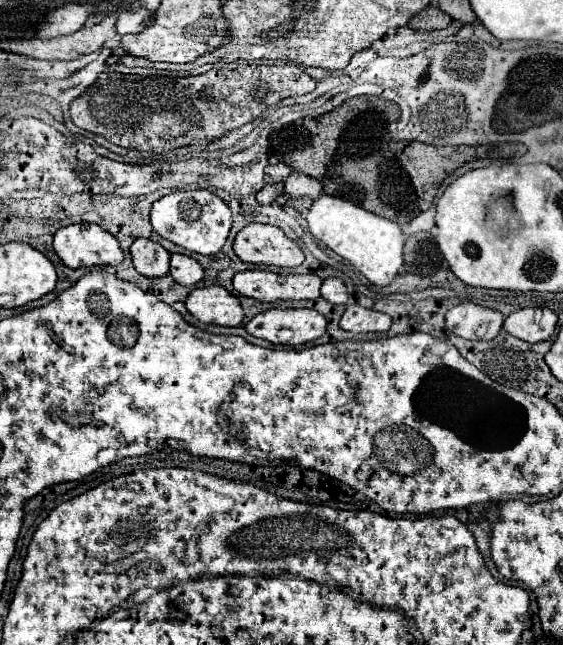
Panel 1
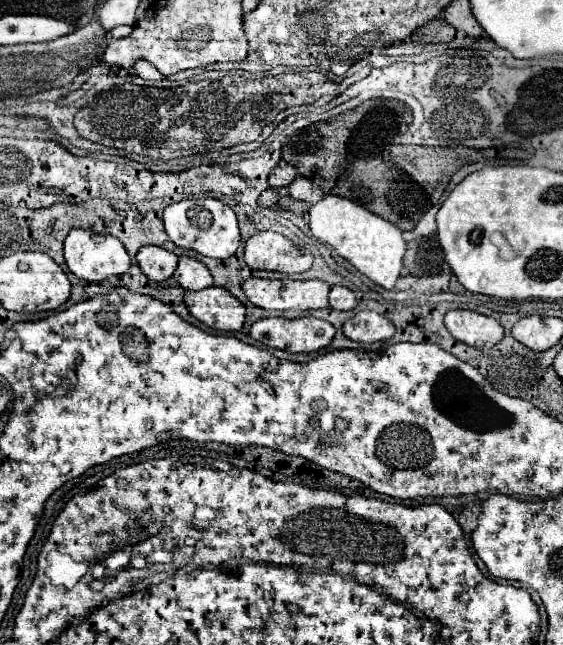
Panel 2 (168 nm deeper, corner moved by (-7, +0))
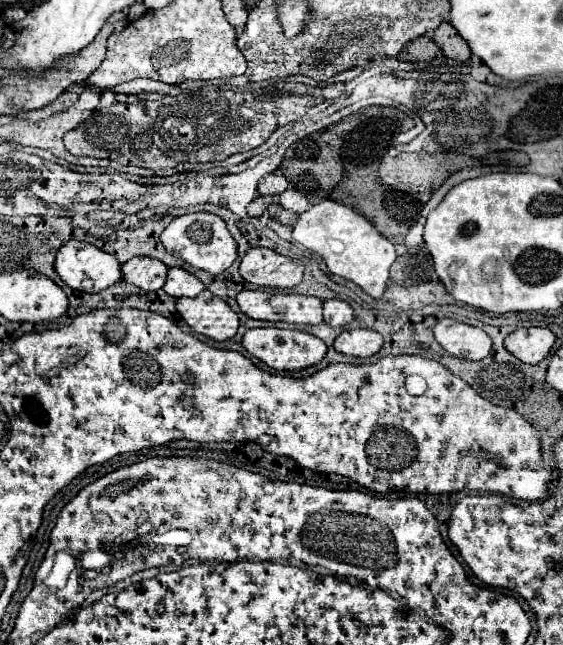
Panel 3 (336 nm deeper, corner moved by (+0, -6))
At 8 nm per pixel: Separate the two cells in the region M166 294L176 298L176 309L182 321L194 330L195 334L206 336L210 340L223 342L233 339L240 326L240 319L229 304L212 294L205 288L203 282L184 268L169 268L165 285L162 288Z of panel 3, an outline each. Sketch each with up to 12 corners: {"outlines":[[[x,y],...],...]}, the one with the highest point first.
{"outlines":[[[169,268],[162,288],[169,296],[194,298],[206,290],[184,268]],[[207,289],[177,299],[182,321],[197,336],[233,339],[240,319]]]}

